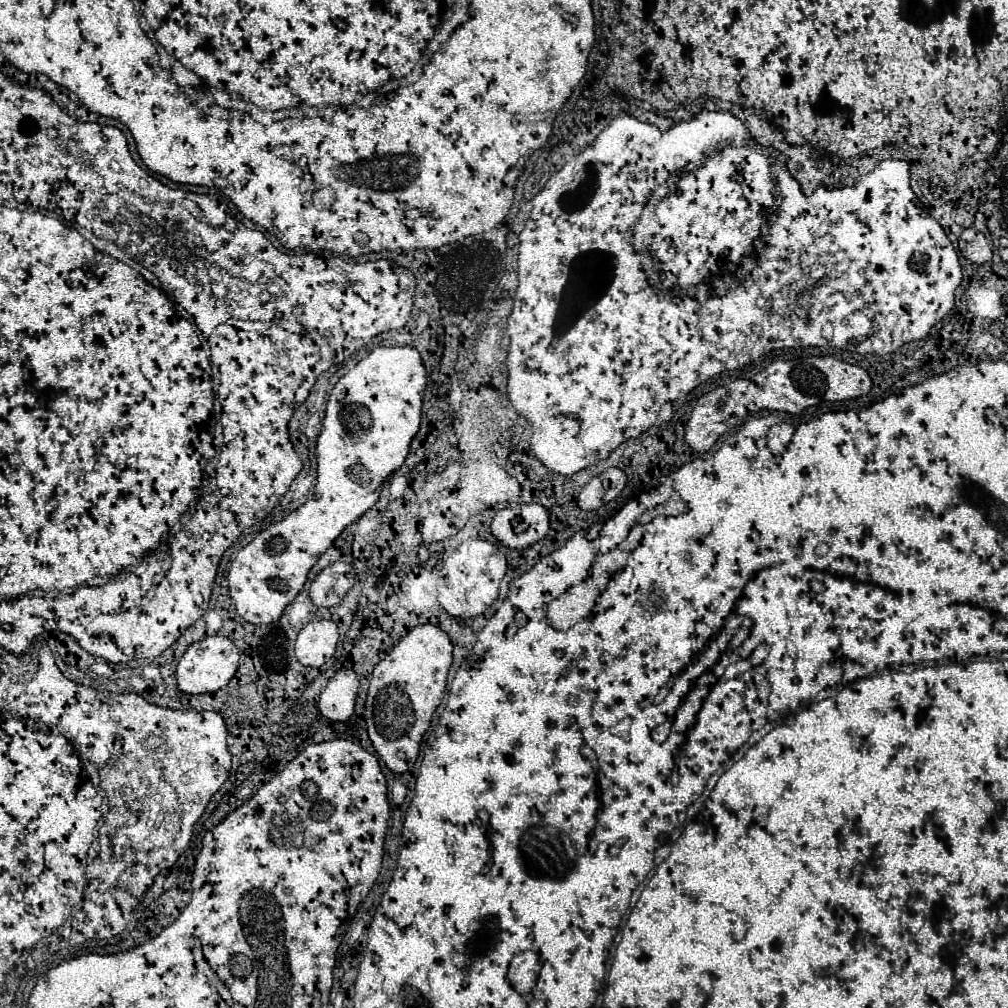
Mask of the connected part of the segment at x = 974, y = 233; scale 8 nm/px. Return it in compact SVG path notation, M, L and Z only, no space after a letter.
M963 229L959 235L959 251L971 263L987 263L993 257L987 239L977 229Z

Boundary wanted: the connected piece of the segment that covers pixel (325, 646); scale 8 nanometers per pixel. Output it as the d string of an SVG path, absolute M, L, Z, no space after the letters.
M317 619L299 633L295 643L295 655L303 665L321 667L335 653L337 639L337 625L331 619Z

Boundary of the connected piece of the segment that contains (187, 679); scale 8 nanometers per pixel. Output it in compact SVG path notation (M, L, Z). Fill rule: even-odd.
M209 635L197 643L193 643L185 655L177 661L175 677L181 691L187 693L211 693L229 683L239 667L239 649L227 635Z

